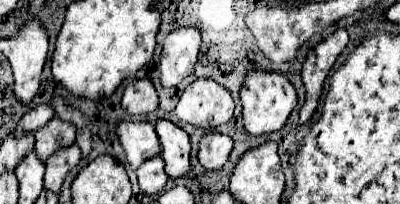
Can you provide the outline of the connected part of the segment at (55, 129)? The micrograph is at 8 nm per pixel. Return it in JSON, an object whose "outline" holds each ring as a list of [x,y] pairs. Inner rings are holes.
{"outline":[[[53,117],[47,125],[35,131],[35,151],[45,161],[51,153],[61,147],[69,147],[75,143],[75,125],[69,121],[61,121]]]}

